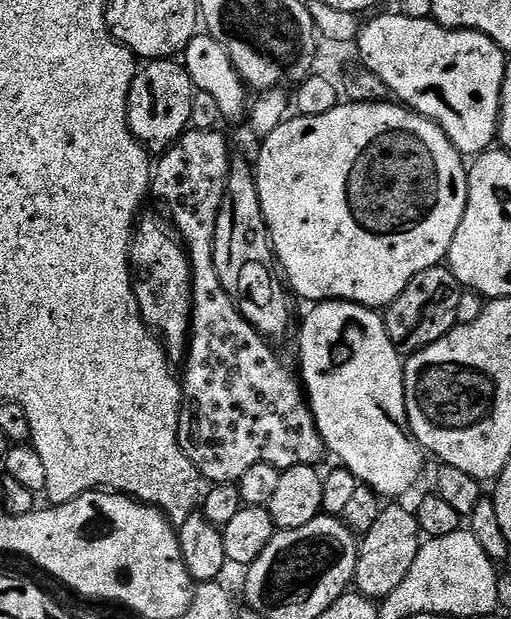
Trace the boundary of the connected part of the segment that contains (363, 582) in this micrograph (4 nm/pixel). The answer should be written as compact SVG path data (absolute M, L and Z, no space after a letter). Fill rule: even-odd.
M403 504L384 505L381 516L373 523L373 528L362 535L359 542L359 559L355 569L354 589L364 598L382 600L388 598L401 585L401 580L409 576L409 568L413 568L413 560L417 560L417 552L421 545L419 521L414 513Z

